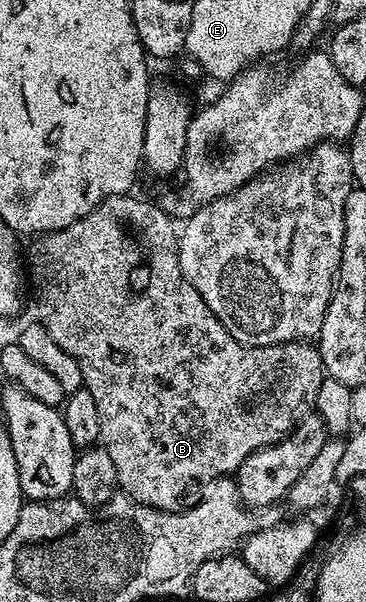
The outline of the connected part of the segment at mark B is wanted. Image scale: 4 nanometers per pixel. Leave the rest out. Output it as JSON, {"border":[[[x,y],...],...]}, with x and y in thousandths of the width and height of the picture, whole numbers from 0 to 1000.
{"border":[[[339,324],[301,327],[279,334],[243,357],[210,364],[210,370],[189,370],[189,377],[167,377],[142,387],[112,387],[93,395],[85,409],[71,409],[68,453],[79,462],[79,480],[96,485],[96,513],[107,518],[104,538],[134,550],[134,558],[167,575],[186,590],[210,596],[210,610],[221,610],[227,645],[254,656],[265,668],[265,689],[276,696],[270,733],[276,744],[309,762],[317,777],[322,811],[363,827],[374,836],[404,839],[440,849],[492,852],[533,837],[557,802],[590,799],[598,792],[650,787],[658,769],[691,756],[691,749],[751,739],[776,733],[784,721],[806,711],[820,691],[817,678],[828,664],[858,661],[877,643],[888,625],[883,598],[869,578],[839,566],[781,566],[754,573],[664,573],[571,517],[560,497],[505,463],[489,435],[489,395],[484,374],[451,349],[413,334],[388,334],[380,327]]]}

